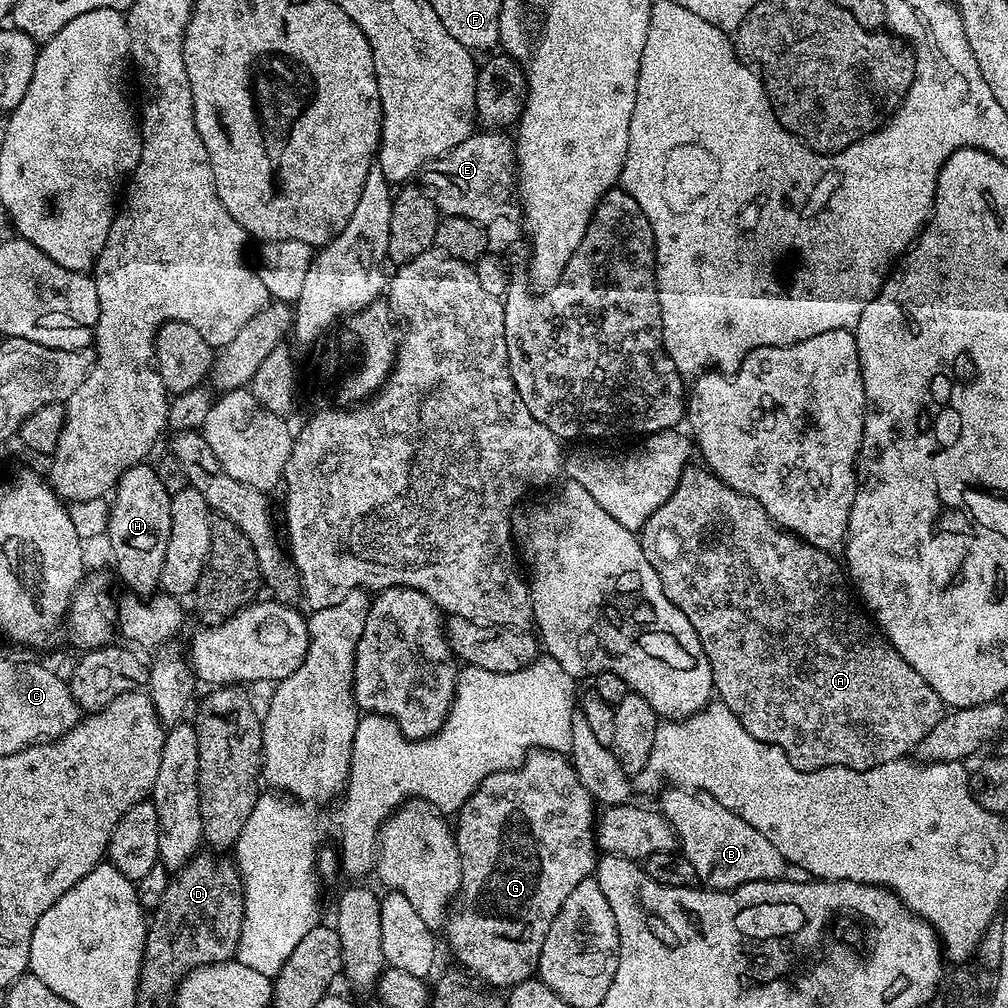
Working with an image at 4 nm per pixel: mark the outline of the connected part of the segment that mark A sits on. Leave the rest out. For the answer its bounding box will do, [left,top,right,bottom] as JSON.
[639,466,946,771]

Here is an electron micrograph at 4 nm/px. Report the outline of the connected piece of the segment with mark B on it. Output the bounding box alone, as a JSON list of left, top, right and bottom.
[658,786,786,892]

